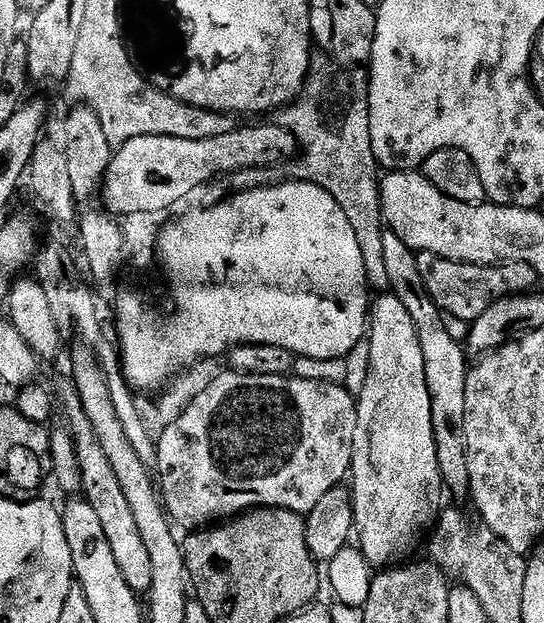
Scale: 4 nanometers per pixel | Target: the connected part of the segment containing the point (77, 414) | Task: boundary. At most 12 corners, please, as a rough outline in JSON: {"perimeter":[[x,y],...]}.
{"perimeter":[[75,384],[58,392],[76,443],[83,499],[94,506],[126,586],[154,582],[122,482]]}

